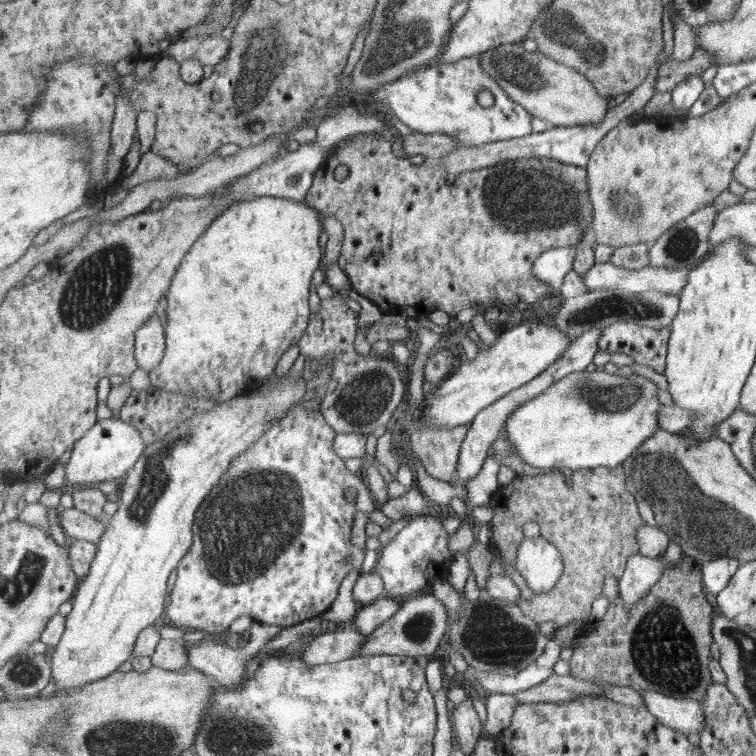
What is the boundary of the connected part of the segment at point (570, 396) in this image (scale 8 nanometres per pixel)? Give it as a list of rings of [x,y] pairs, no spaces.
[[[606,371],[573,372],[556,382],[541,395],[523,403],[513,411],[505,423],[505,438],[523,463],[533,468],[570,468],[572,471],[592,470],[599,467],[615,468],[634,456],[635,451],[660,428],[659,389],[651,380],[632,373],[629,376],[609,374]]]

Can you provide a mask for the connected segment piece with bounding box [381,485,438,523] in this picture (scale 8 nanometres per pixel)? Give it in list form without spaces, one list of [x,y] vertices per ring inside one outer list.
[[[418,485],[399,497],[389,499],[381,508],[393,523],[407,515],[418,516],[438,512],[437,506],[427,499]]]

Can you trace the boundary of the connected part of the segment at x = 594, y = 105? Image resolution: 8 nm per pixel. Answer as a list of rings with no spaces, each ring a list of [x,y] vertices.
[[[513,43],[502,45],[501,48],[493,48],[480,55],[481,65],[483,69],[497,79],[503,89],[509,96],[514,99],[515,103],[521,104],[537,119],[541,119],[548,126],[555,127],[571,127],[585,126],[586,124],[601,125],[611,110],[611,99],[599,94],[595,89],[595,85],[591,79],[587,78],[585,73],[579,73],[575,67],[567,66],[565,63],[555,61],[551,57],[547,57],[540,50],[535,52],[527,52],[523,44]]]

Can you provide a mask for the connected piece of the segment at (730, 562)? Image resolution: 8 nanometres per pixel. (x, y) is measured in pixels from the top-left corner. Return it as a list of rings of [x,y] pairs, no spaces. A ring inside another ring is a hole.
[[[739,558],[712,559],[704,563],[703,583],[706,592],[714,598],[726,590],[740,565]]]

